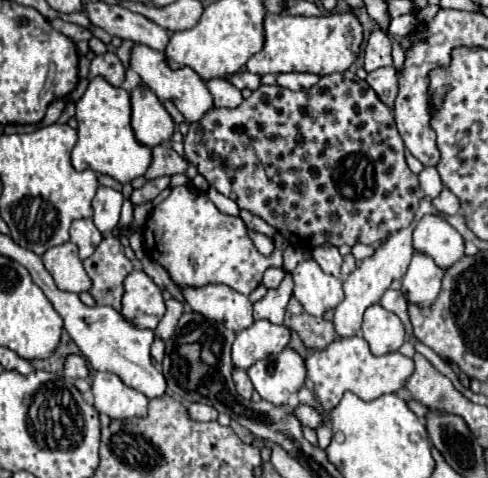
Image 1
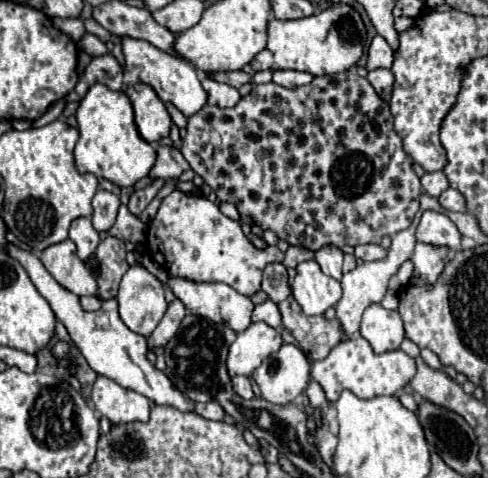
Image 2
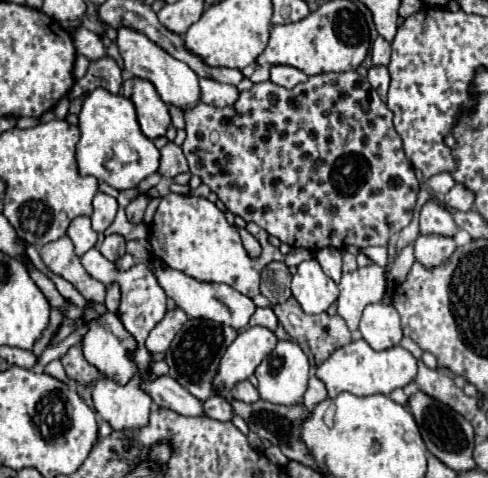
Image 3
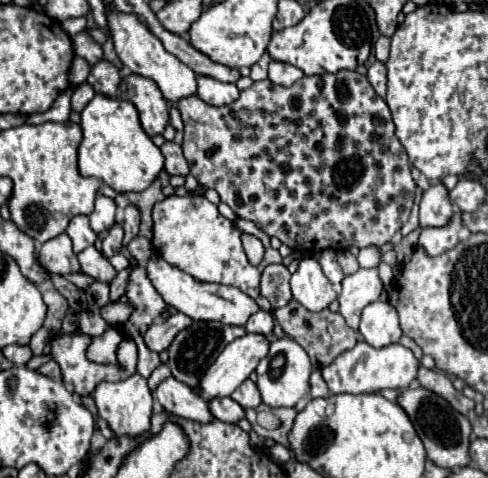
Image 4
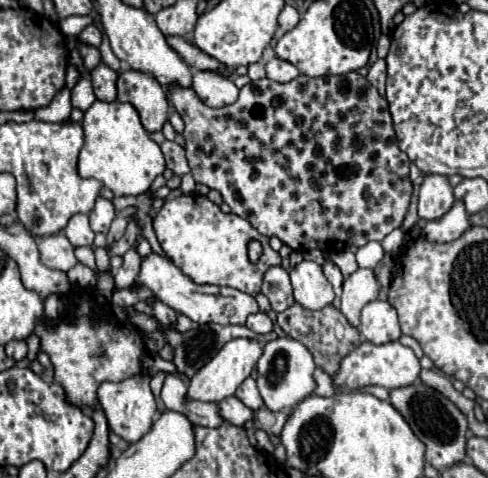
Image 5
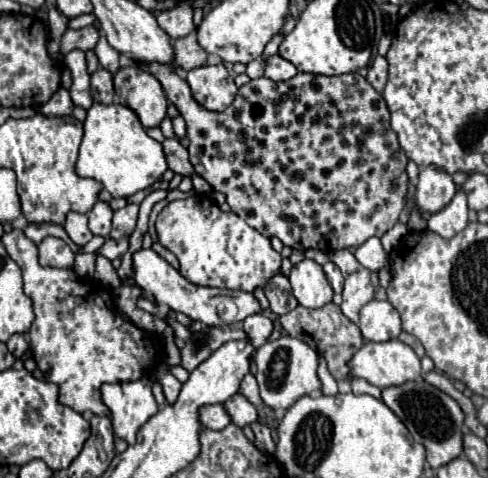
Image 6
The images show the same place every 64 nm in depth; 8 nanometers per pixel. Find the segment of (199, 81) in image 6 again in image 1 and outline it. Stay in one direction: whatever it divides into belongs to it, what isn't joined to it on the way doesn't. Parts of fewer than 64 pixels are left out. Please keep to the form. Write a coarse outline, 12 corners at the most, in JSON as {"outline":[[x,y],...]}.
{"outline":[[228,80],[206,82],[216,108],[236,108],[244,98]]}

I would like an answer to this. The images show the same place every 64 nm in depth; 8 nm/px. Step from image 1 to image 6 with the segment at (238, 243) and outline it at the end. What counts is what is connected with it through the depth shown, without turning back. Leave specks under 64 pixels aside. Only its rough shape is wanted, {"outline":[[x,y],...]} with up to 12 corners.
{"outline":[[208,196],[170,202],[158,242],[198,286],[254,292],[270,240]]}

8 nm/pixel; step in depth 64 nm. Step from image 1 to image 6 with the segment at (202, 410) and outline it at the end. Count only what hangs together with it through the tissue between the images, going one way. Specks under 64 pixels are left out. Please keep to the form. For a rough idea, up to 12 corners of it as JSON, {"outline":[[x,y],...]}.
{"outline":[[242,394],[226,400],[230,420],[240,428],[258,420]]}

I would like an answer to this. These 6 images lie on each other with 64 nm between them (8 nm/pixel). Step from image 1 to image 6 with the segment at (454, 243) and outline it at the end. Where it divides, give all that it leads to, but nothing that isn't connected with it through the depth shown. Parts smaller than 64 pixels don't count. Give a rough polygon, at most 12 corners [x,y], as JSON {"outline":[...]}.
{"outline":[[436,166],[420,170],[420,212],[440,212],[456,194],[452,176]]}

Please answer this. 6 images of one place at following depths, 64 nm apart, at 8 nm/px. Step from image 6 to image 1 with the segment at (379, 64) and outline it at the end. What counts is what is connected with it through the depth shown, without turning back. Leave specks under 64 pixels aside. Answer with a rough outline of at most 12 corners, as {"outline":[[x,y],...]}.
{"outline":[[394,66],[368,72],[366,82],[388,108],[396,100]]}

